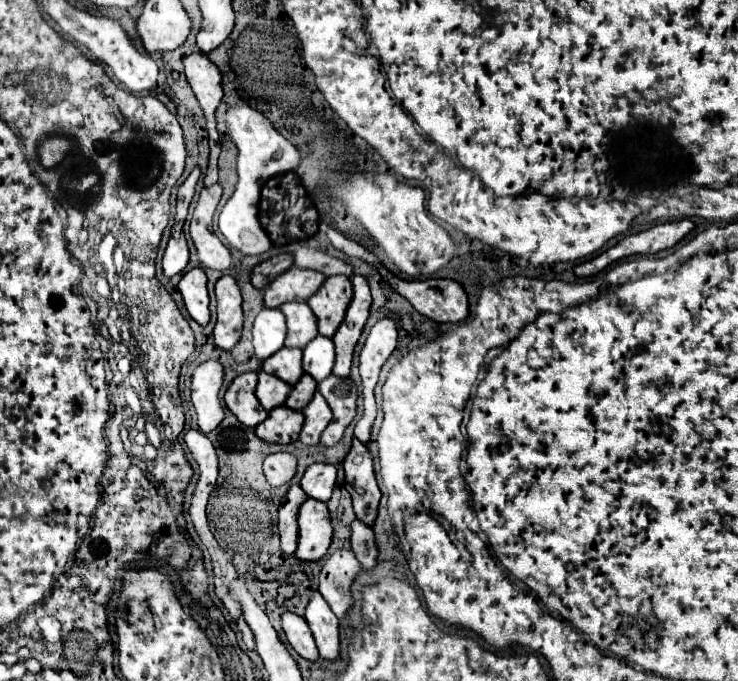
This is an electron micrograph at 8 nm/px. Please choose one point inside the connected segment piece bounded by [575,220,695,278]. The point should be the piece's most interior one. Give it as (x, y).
(663, 236)

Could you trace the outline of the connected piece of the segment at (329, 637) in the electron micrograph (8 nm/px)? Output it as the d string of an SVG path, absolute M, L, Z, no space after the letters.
M313 590L305 608L305 620L313 632L321 658L333 660L339 656L339 620L327 606L323 596Z

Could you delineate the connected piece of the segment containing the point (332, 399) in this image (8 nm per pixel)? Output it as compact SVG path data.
M329 376L319 384L319 392L327 400L327 404L333 410L333 420L331 424L323 430L321 434L321 444L323 446L333 446L341 440L345 428L351 424L357 412L357 388L351 378L339 378L339 376Z

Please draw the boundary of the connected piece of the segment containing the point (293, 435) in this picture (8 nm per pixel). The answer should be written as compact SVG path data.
M277 406L269 412L269 416L255 426L255 434L263 442L275 442L275 444L291 444L297 440L303 426L303 414L295 412L287 406Z

